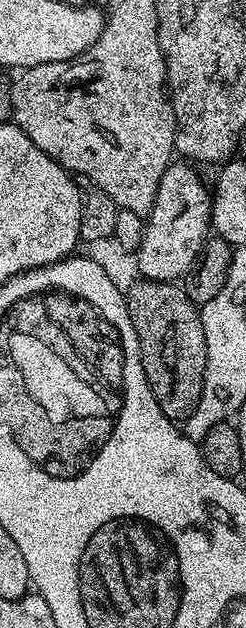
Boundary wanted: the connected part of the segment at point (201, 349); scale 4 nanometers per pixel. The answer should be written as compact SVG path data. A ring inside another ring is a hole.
M136 280L131 290L126 290L127 310L139 340L139 354L145 371L145 379L151 384L153 395L168 419L176 423L186 421L187 416L197 407L205 383L207 362L207 326L200 306L190 301L184 286L169 281Z

